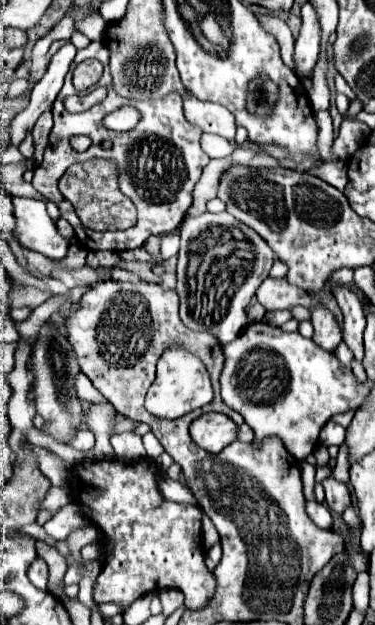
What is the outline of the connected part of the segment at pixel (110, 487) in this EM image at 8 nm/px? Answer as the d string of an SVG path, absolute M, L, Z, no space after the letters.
M101 459L101 461L85 461L77 463L73 469L73 493L77 503L85 503L91 507L91 523L99 527L105 535L107 545L111 547L111 555L105 559L105 565L97 577L93 587L93 599L97 605L101 603L121 603L129 607L135 599L163 589L179 589L185 595L187 609L203 609L213 599L217 581L215 575L205 565L205 547L201 539L201 517L203 511L191 505L181 505L167 501L161 497L159 479L161 469L153 459L139 459L135 463L119 463L117 459Z

